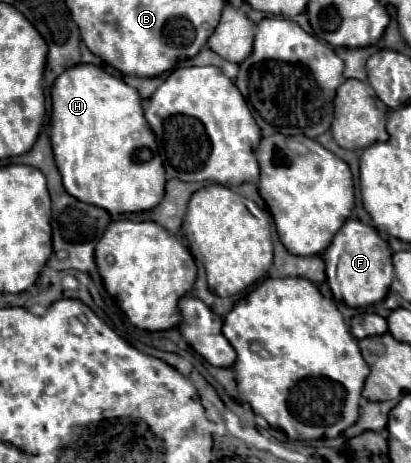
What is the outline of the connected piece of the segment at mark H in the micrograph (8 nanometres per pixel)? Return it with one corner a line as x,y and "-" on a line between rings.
78,64
64,70
64,74
54,80
50,96
50,144
66,192
80,202
88,202
108,210
112,216
156,208
164,196
166,178
156,146
156,136
152,134
152,128
144,118
138,92
124,80
106,74
94,64

